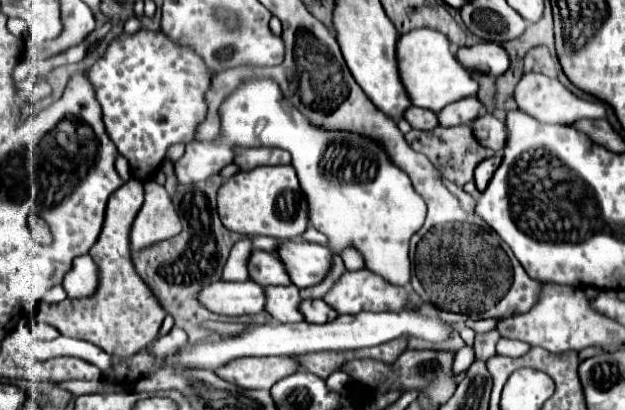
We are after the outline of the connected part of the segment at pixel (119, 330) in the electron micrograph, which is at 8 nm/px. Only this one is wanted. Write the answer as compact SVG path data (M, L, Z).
M131 178L117 192L111 194L103 232L97 244L89 252L101 270L97 292L87 300L63 300L59 304L41 302L37 312L39 322L57 328L63 336L87 340L105 350L107 354L117 356L119 360L131 358L137 350L149 346L157 338L159 328L167 315L161 302L157 302L155 294L135 272L135 266L131 262L129 226L133 224L133 218L137 216L141 204L143 204L143 182L137 182L137 178Z

